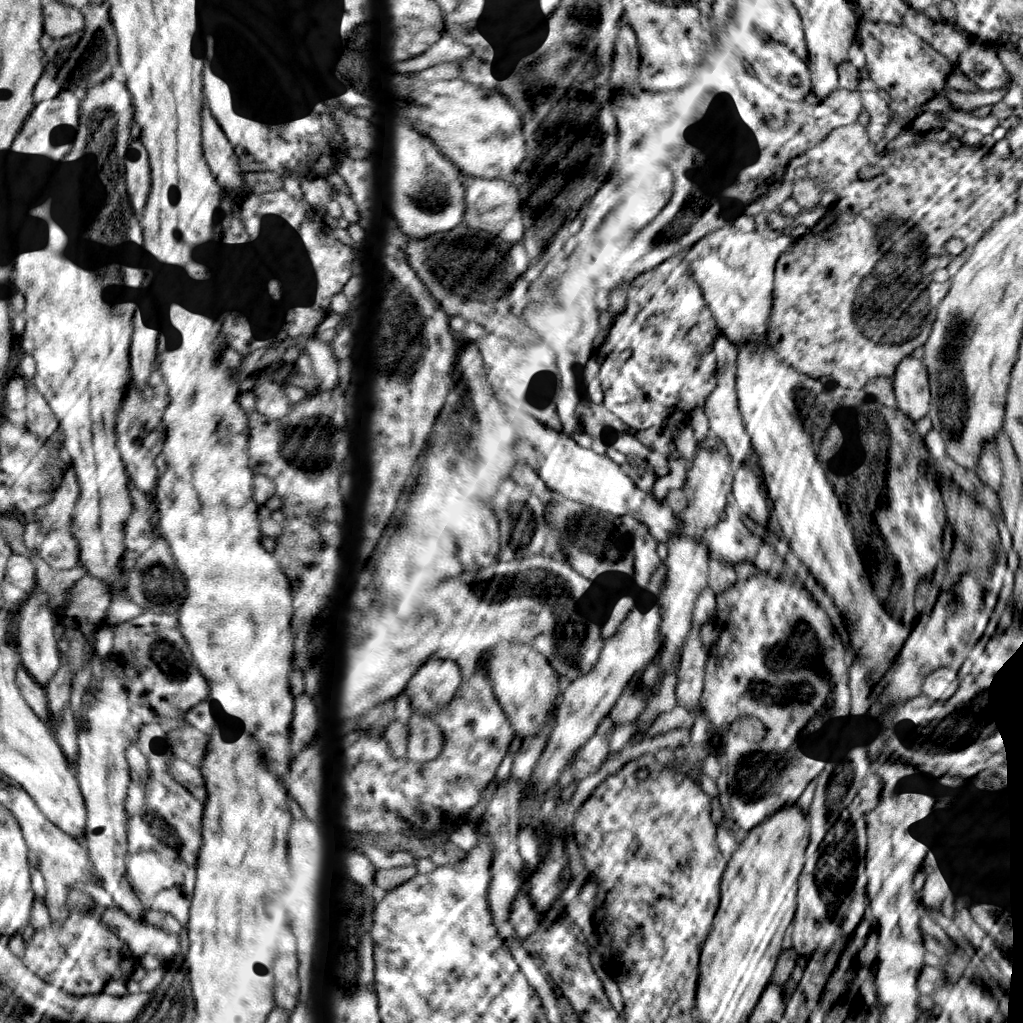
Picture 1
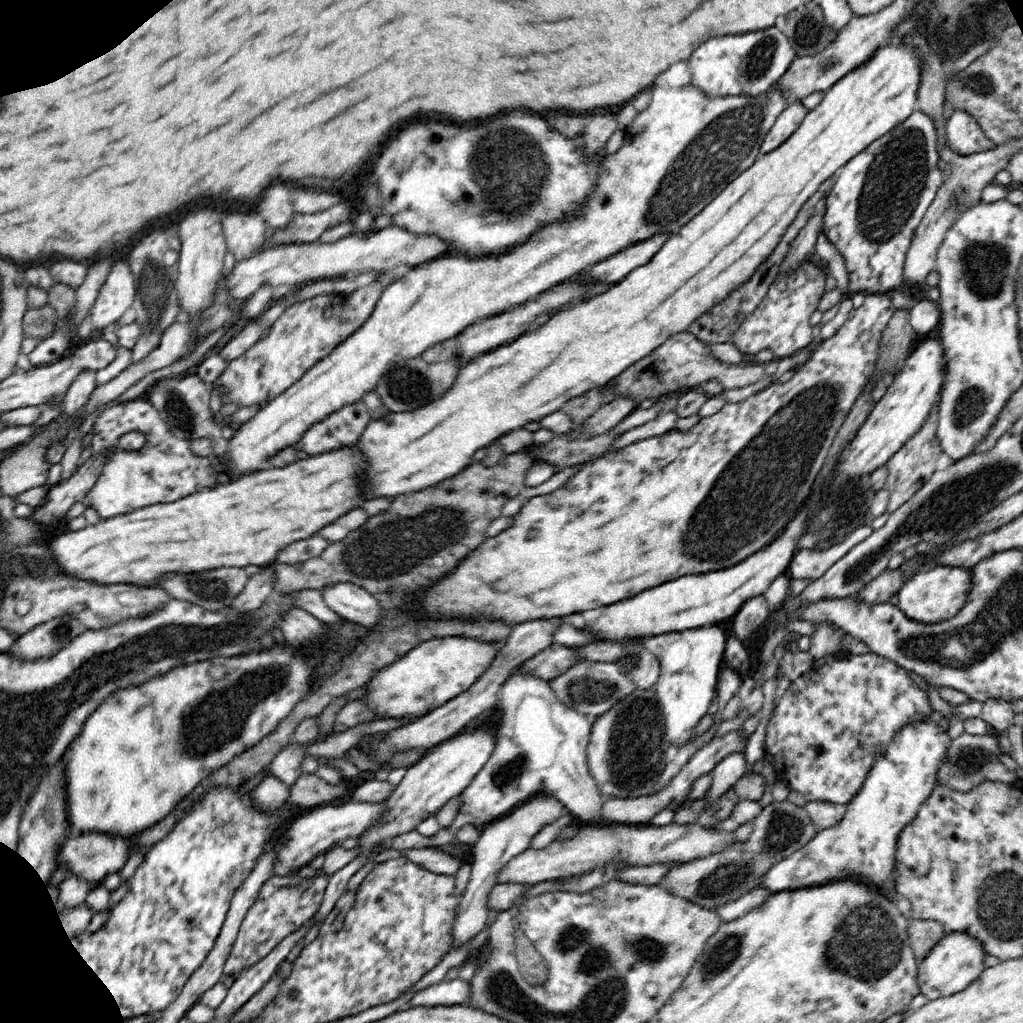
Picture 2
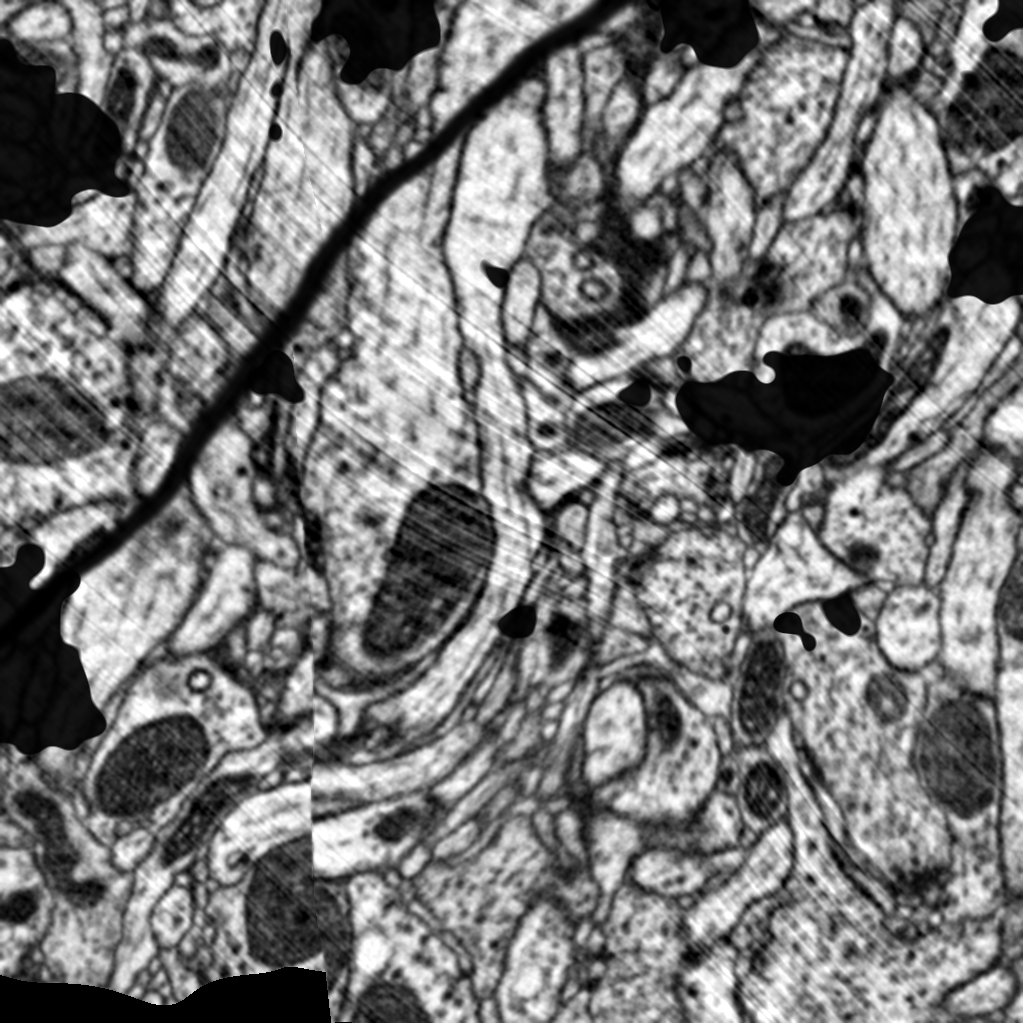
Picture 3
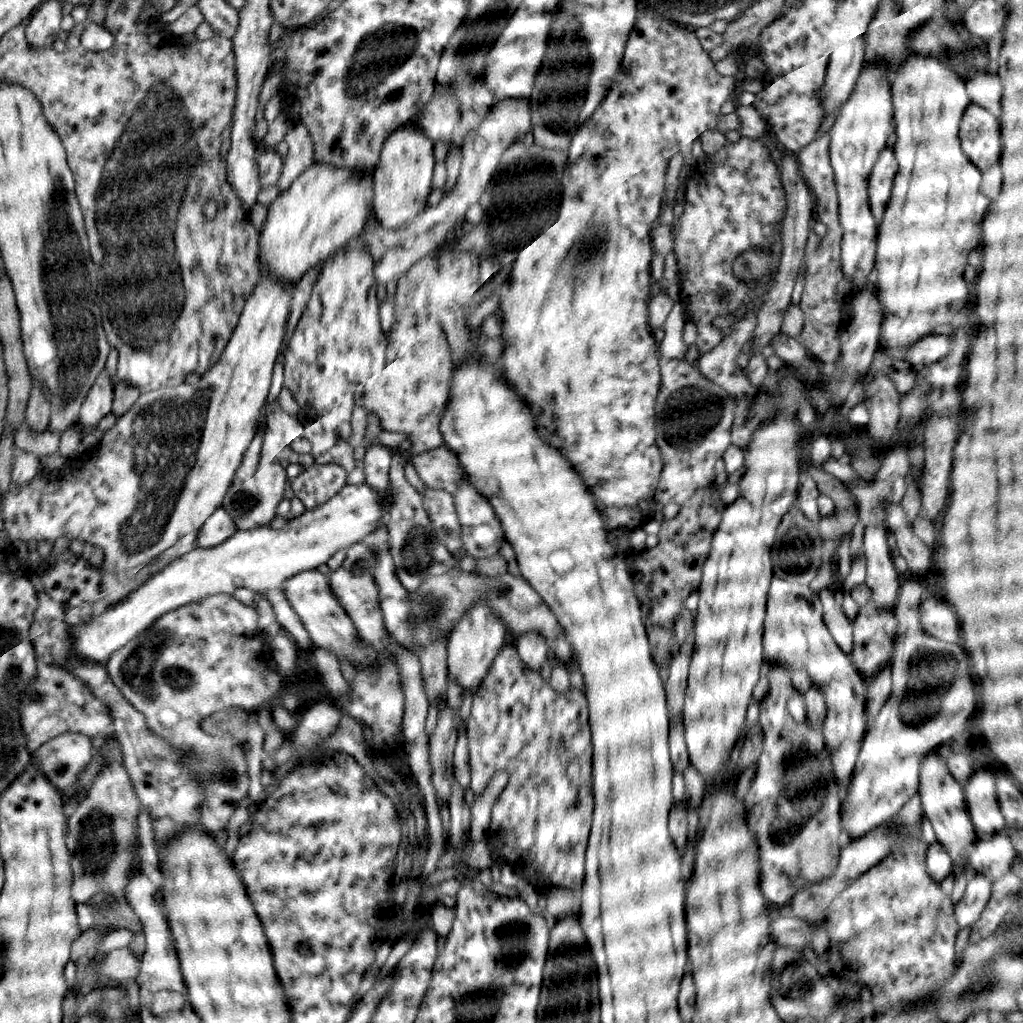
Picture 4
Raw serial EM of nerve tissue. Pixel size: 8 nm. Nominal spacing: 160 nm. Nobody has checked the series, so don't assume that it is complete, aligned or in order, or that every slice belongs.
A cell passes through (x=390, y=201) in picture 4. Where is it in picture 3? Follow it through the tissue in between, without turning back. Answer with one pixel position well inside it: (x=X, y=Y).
(x=616, y=740)

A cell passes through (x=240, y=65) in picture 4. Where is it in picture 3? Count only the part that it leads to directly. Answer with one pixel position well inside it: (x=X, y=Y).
(x=707, y=989)

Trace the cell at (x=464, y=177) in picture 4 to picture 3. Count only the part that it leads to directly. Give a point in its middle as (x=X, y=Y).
(x=236, y=777)

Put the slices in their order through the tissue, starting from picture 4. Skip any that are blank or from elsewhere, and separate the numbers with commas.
4, 1, 2, 3

